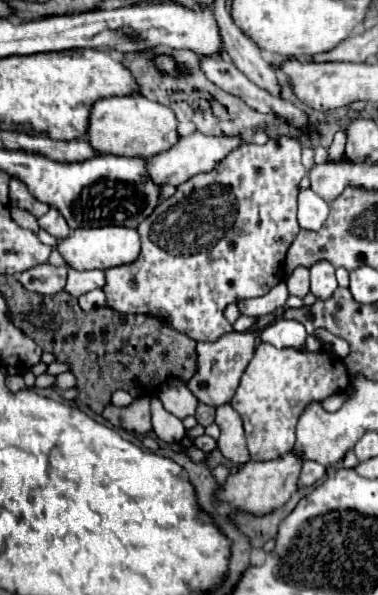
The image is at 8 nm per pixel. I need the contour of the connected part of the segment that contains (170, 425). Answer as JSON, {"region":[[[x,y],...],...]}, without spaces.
{"region":[[[152,398],[150,412],[152,412],[152,430],[166,444],[178,444],[186,436],[190,440],[194,440],[194,438],[198,438],[198,436],[204,434],[204,428],[200,424],[194,426],[192,430],[188,430],[182,424],[180,418],[176,418],[174,414],[170,414],[170,412],[164,410],[164,406],[162,406],[162,402],[158,398]]]}

